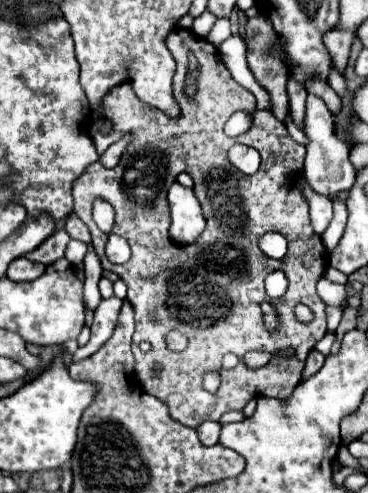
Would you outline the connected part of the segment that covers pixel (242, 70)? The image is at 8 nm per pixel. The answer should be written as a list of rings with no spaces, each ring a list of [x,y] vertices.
[[[241,36],[227,38],[219,46],[219,52],[221,52],[223,64],[227,66],[227,70],[235,78],[235,82],[239,82],[249,92],[255,94],[259,108],[269,108],[269,94],[255,82],[255,78],[251,76],[251,70],[247,68],[247,62],[245,62],[245,44],[243,44]]]

